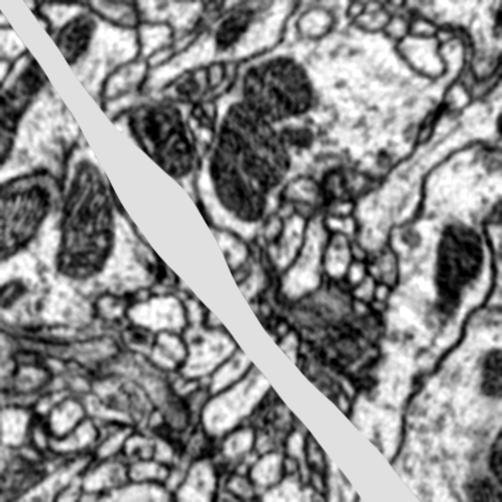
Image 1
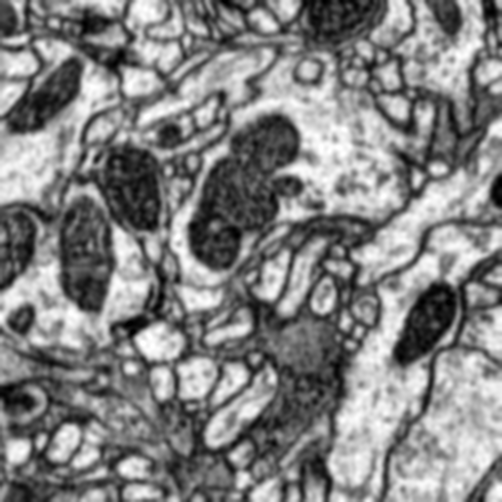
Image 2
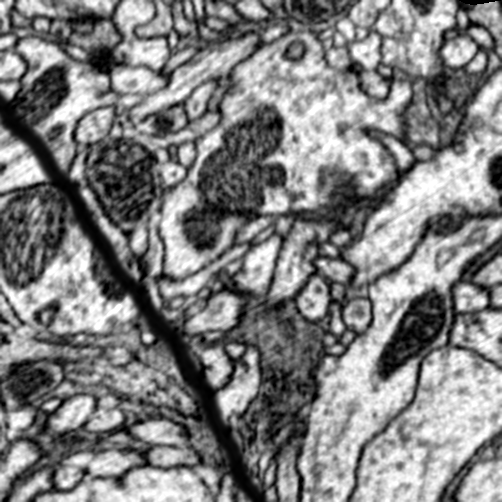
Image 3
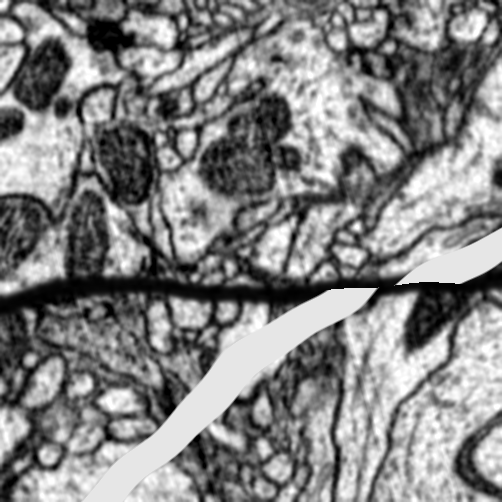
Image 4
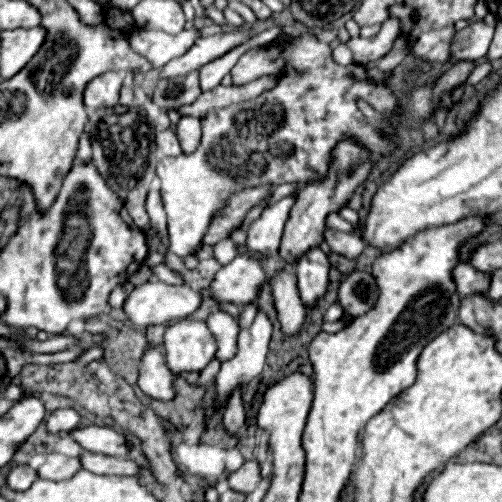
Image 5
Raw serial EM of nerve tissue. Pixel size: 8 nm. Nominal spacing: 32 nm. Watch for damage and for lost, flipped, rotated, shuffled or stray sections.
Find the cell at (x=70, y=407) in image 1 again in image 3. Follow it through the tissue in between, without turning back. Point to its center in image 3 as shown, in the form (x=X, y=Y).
(x=69, y=418)

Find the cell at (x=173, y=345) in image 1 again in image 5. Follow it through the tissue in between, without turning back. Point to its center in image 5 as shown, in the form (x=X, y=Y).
(x=155, y=379)

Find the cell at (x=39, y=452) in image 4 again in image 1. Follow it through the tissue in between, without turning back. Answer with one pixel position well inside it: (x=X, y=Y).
(x=66, y=499)

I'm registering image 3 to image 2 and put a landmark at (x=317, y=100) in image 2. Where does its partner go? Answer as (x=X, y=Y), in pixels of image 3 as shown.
(x=304, y=82)

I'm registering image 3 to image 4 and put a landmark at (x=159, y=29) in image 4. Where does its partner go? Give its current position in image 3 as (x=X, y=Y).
(x=150, y=47)

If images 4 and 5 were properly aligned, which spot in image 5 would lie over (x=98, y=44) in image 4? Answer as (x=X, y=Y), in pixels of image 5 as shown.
(x=111, y=31)

